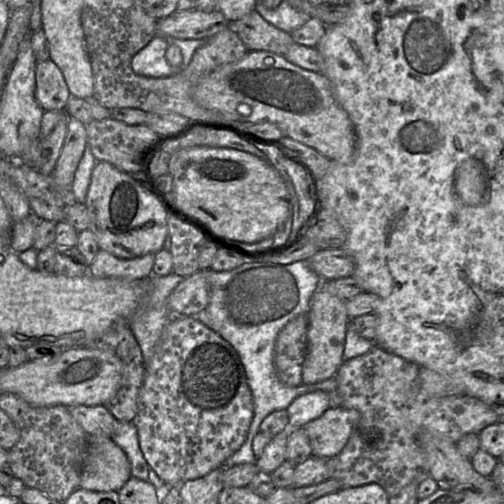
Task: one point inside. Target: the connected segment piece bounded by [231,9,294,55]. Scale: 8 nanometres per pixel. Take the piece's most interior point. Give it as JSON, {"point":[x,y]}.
{"point":[257,34]}

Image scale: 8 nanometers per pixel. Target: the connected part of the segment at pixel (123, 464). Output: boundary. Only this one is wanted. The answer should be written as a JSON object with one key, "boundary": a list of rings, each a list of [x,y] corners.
{"boundary":[[[89,436],[79,488],[118,492],[131,477],[131,466],[126,454],[110,437]]]}

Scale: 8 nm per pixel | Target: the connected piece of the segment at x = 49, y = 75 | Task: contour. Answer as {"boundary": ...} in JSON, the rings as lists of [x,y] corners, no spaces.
{"boundary":[[[52,60],[37,62],[36,99],[44,112],[65,111],[71,93],[59,67]]]}

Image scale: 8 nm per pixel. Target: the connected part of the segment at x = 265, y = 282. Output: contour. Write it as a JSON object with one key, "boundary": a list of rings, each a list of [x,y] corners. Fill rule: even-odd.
{"boundary":[[[306,260],[291,264],[246,262],[230,270],[205,271],[210,299],[207,307],[195,317],[228,341],[236,350],[246,373],[253,397],[254,414],[243,445],[225,462],[225,466],[254,463],[253,439],[261,422],[271,412],[287,409],[293,400],[310,391],[309,385],[290,387],[283,384],[274,365],[274,346],[278,333],[292,319],[307,314],[311,299],[321,285],[320,277]]]}

